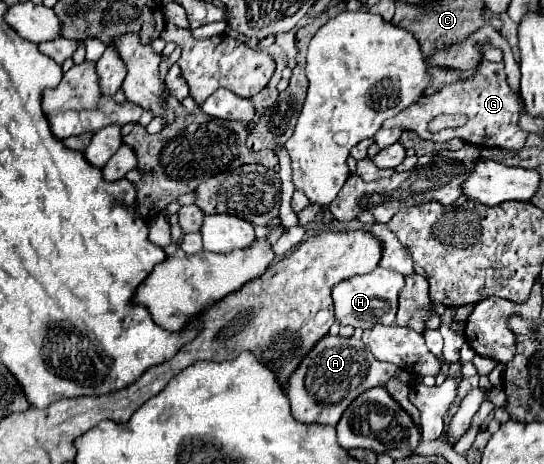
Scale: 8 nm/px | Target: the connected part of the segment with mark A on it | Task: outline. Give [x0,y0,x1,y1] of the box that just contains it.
[287,334,417,426]

